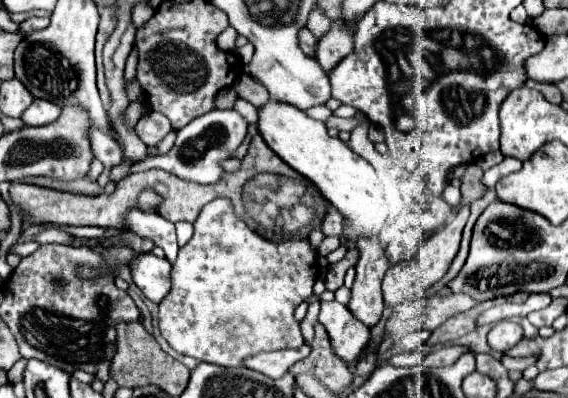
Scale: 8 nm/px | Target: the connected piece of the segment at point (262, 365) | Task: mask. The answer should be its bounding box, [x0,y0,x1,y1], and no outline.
[244,344,310,378]

